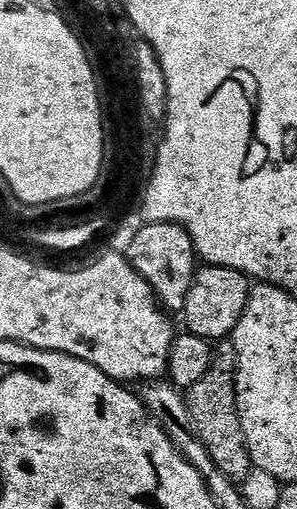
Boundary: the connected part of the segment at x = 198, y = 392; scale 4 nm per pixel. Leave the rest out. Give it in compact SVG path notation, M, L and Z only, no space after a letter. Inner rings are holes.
M220 341L215 344L210 373L198 381L186 392L190 421L202 441L206 445L206 453L214 461L214 465L233 483L239 485L254 470L254 464L248 452L246 433L242 429L242 421L238 413L238 397L236 396L236 374L238 373L238 357L236 347L231 341Z

